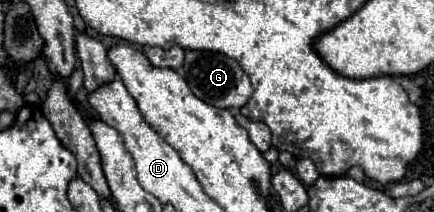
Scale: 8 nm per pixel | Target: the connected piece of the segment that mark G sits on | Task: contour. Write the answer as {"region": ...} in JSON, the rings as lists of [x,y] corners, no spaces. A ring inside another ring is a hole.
{"region":[[[186,51],[184,65],[178,73],[186,79],[188,87],[192,89],[192,93],[198,99],[202,99],[204,103],[210,103],[214,107],[220,107],[220,109],[230,109],[230,107],[240,109],[252,97],[252,85],[250,85],[248,75],[242,71],[242,67],[234,59],[230,59],[222,53]]]}

